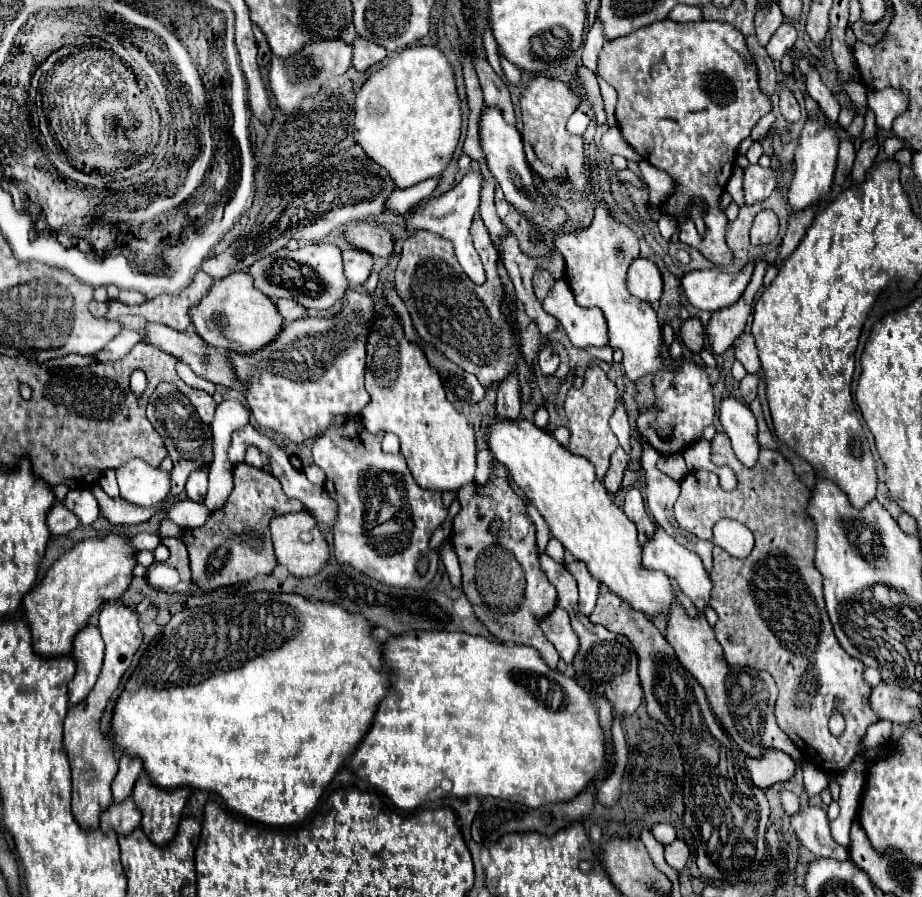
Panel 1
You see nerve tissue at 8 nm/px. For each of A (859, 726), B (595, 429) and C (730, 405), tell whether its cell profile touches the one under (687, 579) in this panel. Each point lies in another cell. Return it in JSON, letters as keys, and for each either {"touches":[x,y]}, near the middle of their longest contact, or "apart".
{"A":{"touches":[711,589]},"B":"apart","C":"apart"}

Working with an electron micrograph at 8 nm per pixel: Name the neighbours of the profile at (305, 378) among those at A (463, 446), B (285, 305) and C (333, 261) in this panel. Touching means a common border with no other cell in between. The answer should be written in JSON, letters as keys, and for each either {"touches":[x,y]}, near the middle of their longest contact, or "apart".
{"A":{"touches":[366,360]},"B":{"touches":[296,318]},"C":{"touches":[344,292]}}

